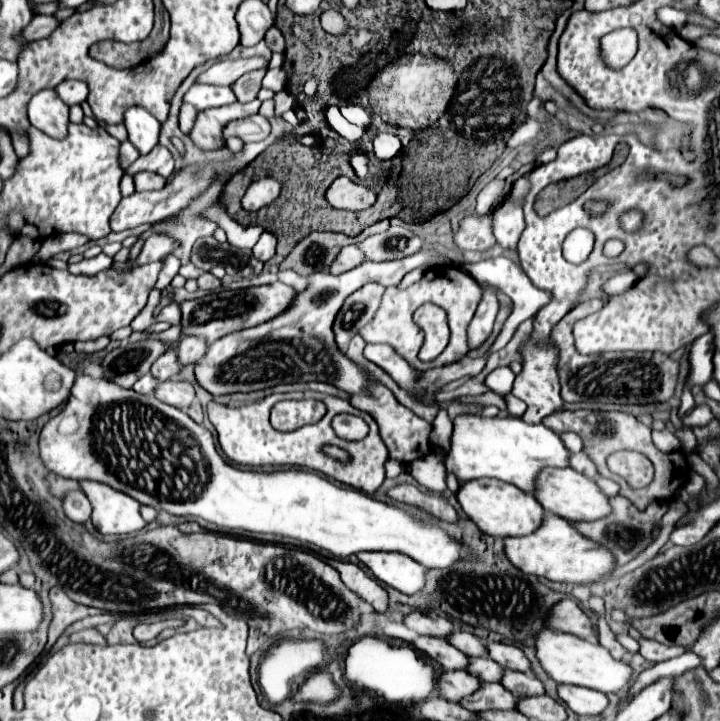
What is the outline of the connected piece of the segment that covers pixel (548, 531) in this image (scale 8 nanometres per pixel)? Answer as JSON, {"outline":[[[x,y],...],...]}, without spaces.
{"outline":[[[554,514],[544,516],[538,532],[520,538],[512,538],[512,536],[504,538],[504,552],[508,560],[512,560],[512,564],[520,568],[524,574],[544,576],[556,582],[576,582],[576,584],[602,582],[606,580],[606,574],[614,566],[614,558],[604,546],[582,536],[572,528],[568,520]]]}

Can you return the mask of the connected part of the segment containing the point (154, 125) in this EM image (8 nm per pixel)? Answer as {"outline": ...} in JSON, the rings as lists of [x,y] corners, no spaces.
{"outline":[[[130,108],[124,114],[124,126],[128,130],[128,140],[140,154],[148,154],[158,144],[160,122],[144,108]]]}

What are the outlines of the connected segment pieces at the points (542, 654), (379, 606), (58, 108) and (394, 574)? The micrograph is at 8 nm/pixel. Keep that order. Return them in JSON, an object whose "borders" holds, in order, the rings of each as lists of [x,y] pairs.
{"borders":[[[[544,630],[534,636],[534,646],[536,646],[536,658],[542,664],[544,672],[558,684],[576,684],[576,686],[594,688],[598,692],[620,692],[626,690],[634,680],[632,668],[626,662],[614,660],[604,646],[592,644],[578,636]]],[[[326,558],[326,562],[330,566],[334,566],[340,572],[342,582],[352,592],[356,592],[362,600],[366,600],[376,612],[386,612],[388,610],[388,594],[386,594],[386,590],[374,578],[364,574],[364,570],[360,566],[350,564],[350,562],[340,562],[338,558]]],[[[52,88],[38,92],[30,100],[28,120],[46,136],[52,136],[56,140],[68,136],[68,106],[58,98]]],[[[360,552],[356,556],[380,582],[404,594],[416,594],[424,586],[424,566],[402,552]]]]}

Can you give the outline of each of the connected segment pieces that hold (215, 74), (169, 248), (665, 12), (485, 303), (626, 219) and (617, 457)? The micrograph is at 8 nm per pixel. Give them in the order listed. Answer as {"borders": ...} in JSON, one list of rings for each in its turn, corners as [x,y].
{"borders":[[[[252,56],[252,58],[242,58],[242,60],[218,60],[198,78],[198,82],[230,86],[246,72],[262,70],[266,66],[268,66],[268,60],[262,56]]],[[[150,234],[144,248],[142,248],[142,254],[136,260],[138,264],[134,264],[134,266],[160,260],[164,254],[174,252],[178,246],[180,246],[180,242],[176,242],[174,238],[168,238],[166,234]]],[[[672,6],[662,8],[662,10],[658,12],[658,16],[660,16],[660,20],[662,20],[666,26],[670,26],[670,28],[674,28],[674,30],[680,30],[682,24],[686,24],[686,12],[680,12],[680,10],[672,8]]],[[[484,288],[482,302],[480,302],[472,322],[468,324],[468,346],[470,346],[470,350],[478,350],[488,340],[496,312],[498,312],[498,298],[496,298],[496,294],[492,294],[492,290]]],[[[630,210],[620,218],[621,227],[624,230],[636,230],[642,226],[643,214],[638,210]]],[[[616,452],[608,458],[608,468],[610,472],[622,476],[630,488],[644,488],[652,482],[654,468],[652,462],[638,452]]]]}

